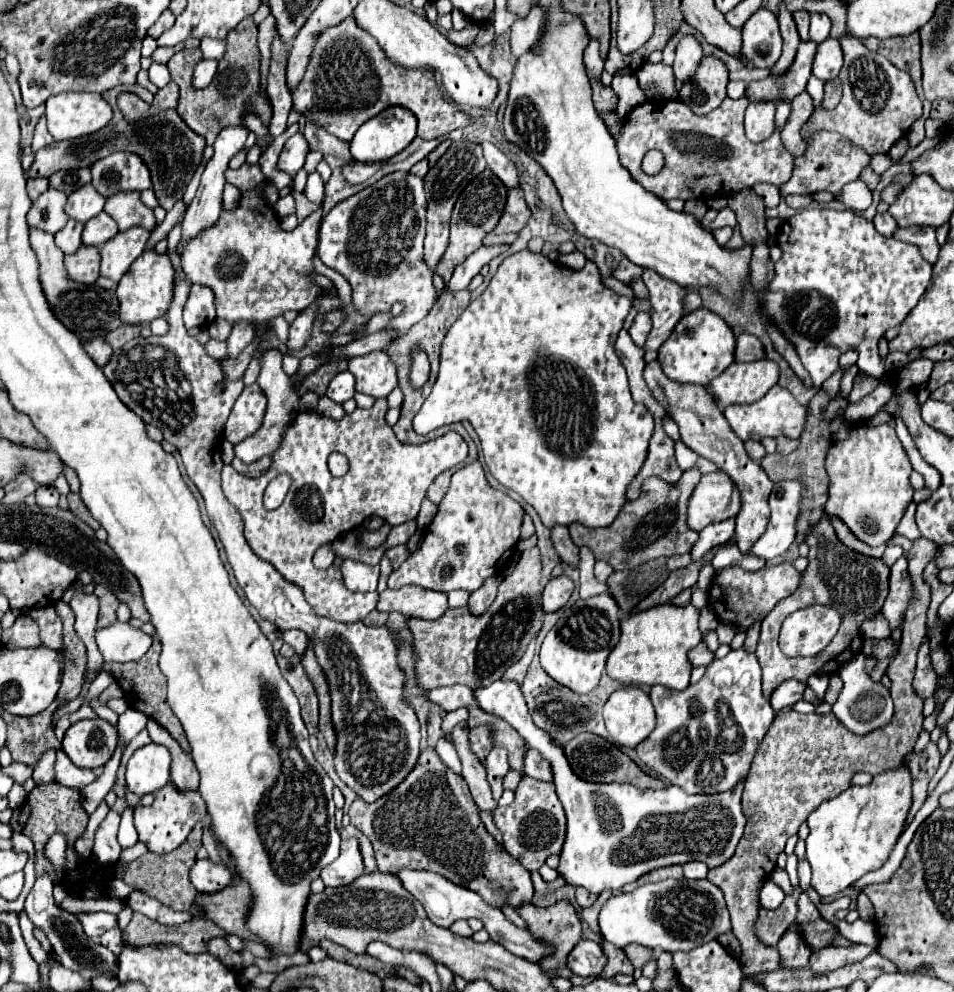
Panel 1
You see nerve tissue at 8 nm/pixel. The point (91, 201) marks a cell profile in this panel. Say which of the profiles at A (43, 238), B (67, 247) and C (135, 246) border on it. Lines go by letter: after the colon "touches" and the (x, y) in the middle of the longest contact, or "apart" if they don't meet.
A: apart
B: touches (76, 220)
C: apart

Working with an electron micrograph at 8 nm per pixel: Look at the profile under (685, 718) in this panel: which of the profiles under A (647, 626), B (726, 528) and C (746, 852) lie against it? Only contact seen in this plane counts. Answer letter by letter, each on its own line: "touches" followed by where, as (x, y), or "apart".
A: touches (670, 687)
B: apart
C: touches (758, 749)

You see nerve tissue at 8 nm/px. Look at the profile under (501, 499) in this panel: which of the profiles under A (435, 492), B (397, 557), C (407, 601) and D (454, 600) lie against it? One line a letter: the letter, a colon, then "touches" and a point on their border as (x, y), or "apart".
A: touches (447, 488)
B: touches (403, 562)
C: touches (418, 586)
D: touches (460, 588)

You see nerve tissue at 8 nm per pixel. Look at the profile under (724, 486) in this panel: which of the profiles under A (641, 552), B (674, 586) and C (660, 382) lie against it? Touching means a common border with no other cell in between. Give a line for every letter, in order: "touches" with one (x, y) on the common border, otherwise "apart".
A: touches (686, 507)
B: apart
C: touches (736, 488)

